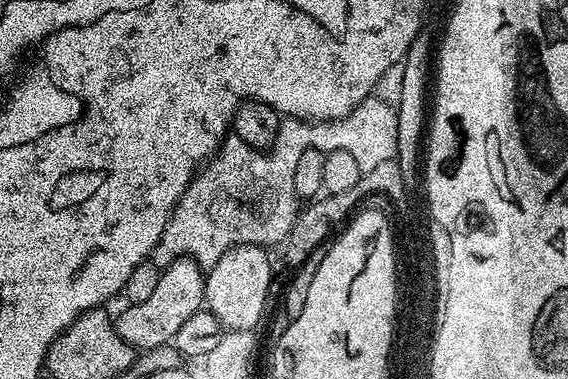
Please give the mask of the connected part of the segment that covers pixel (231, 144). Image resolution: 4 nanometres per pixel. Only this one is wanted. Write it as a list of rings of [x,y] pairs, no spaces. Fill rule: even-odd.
[[[377,98],[360,102],[360,106],[352,109],[343,120],[311,122],[286,118],[281,121],[275,142],[268,149],[268,154],[254,149],[236,135],[227,135],[216,155],[199,171],[188,186],[188,190],[184,190],[180,202],[174,207],[168,226],[164,226],[164,234],[158,245],[154,247],[152,263],[161,270],[176,262],[181,256],[189,256],[204,270],[209,270],[212,266],[216,266],[216,262],[220,262],[220,258],[224,258],[227,250],[236,247],[237,244],[281,245],[294,225],[296,197],[292,178],[296,178],[296,166],[300,162],[300,154],[304,154],[304,150],[320,150],[325,153],[332,150],[348,150],[348,154],[356,158],[362,173],[373,170],[376,166],[380,166],[380,162],[388,162],[397,157],[398,118],[393,103],[385,104]]]

